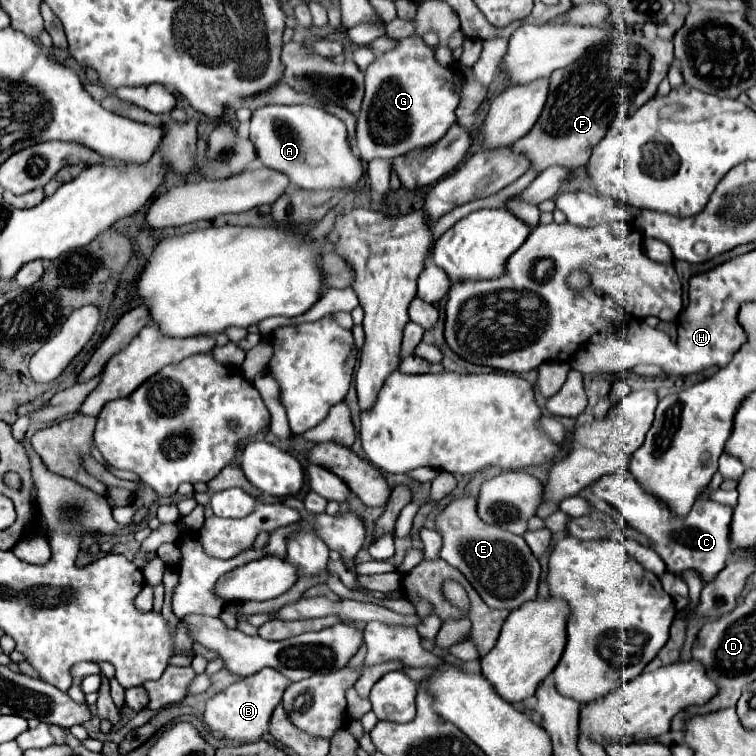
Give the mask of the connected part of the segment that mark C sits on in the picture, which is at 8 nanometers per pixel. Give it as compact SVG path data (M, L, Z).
M629 470L601 476L601 480L597 480L591 488L597 498L615 506L631 528L639 530L641 534L653 540L653 550L663 558L663 562L671 572L679 574L681 570L695 568L707 582L711 582L717 576L717 572L725 568L727 556L731 552L729 546L729 524L733 514L731 506L699 498L685 520L677 518L657 498L647 494L635 482Z

